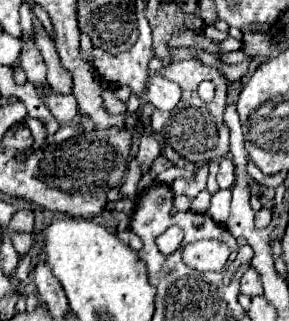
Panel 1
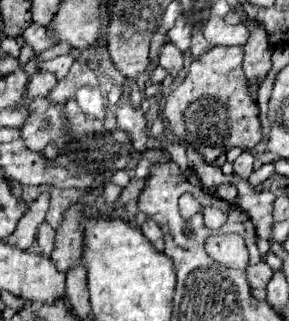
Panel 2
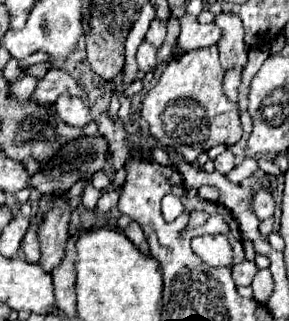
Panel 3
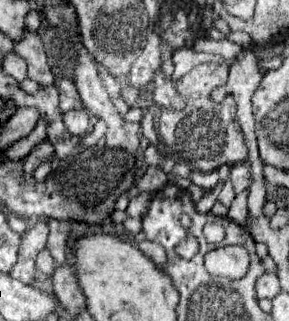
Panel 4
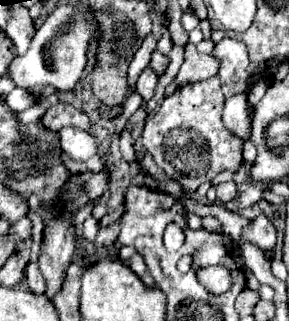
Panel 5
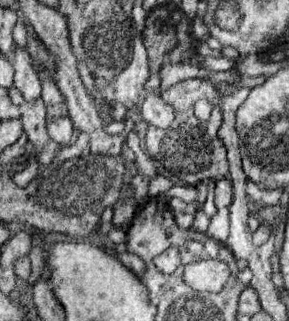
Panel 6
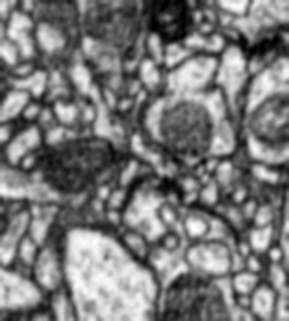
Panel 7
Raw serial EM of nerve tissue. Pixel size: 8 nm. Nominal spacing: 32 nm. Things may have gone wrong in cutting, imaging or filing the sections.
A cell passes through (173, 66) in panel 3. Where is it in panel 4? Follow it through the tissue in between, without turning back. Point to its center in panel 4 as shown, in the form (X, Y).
(206, 134)

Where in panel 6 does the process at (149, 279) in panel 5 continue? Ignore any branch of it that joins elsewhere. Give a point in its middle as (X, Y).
(135, 264)

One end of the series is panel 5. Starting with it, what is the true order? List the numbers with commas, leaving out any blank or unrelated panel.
5, 3, 2, 7, 4, 6, 1

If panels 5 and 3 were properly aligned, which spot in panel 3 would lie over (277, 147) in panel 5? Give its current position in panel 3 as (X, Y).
(274, 118)

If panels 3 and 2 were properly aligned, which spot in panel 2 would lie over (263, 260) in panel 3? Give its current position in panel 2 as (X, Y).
(277, 263)

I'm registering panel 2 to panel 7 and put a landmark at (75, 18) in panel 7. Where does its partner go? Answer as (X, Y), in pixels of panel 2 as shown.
(102, 5)

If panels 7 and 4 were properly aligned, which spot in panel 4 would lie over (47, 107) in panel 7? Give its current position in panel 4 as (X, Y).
(59, 120)

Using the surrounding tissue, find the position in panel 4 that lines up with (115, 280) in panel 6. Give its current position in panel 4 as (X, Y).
(135, 269)

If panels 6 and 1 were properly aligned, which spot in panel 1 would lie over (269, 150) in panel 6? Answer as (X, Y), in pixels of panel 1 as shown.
(272, 131)

